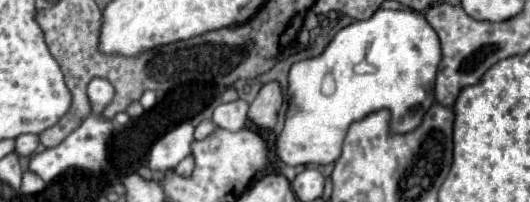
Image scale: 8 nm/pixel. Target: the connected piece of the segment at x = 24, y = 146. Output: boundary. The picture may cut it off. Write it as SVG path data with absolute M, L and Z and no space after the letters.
M22 134L16 138L16 154L18 156L32 156L38 150L38 136L36 134Z

